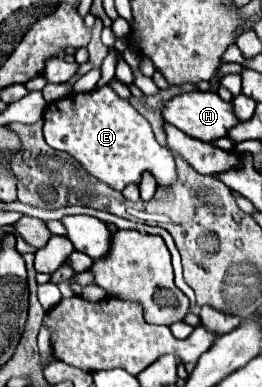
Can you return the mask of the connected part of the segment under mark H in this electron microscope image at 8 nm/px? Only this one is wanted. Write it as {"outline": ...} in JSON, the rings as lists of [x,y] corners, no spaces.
{"outline":[[[190,92],[190,94],[176,96],[164,106],[162,116],[166,122],[180,128],[184,134],[202,142],[214,142],[218,138],[224,138],[228,130],[240,122],[234,114],[232,102],[224,102],[216,92]]]}

